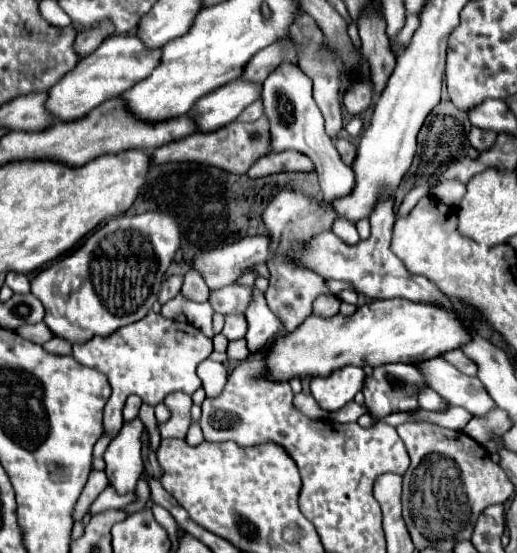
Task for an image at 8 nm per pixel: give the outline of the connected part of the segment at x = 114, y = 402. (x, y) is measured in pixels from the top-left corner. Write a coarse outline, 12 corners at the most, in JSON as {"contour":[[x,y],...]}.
{"contour":[[150,311],[72,357],[108,377],[104,433],[128,395],[192,395],[212,339]]}

